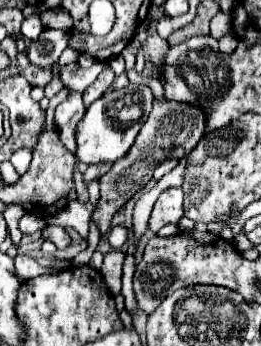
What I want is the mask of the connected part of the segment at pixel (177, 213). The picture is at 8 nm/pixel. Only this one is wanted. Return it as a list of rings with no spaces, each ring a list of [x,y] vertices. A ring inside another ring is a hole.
[[[172,187],[172,189],[166,189],[160,193],[154,209],[152,209],[152,215],[150,215],[150,229],[154,233],[158,233],[164,225],[168,223],[178,223],[184,213],[182,213],[182,189],[180,187]]]

